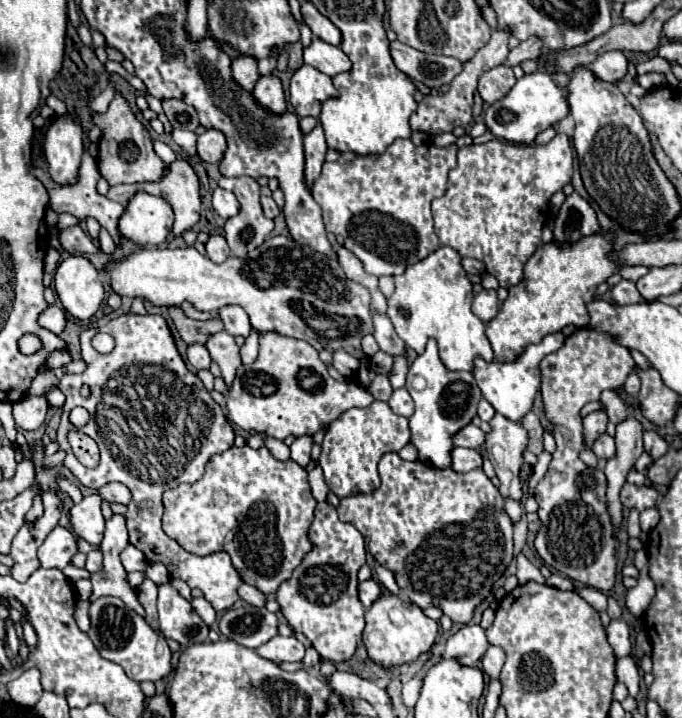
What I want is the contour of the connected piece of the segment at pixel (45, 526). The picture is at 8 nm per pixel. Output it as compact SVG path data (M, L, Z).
M47 490L43 494L43 506L45 506L43 516L37 518L35 522L25 520L23 528L17 532L11 544L11 552L9 552L9 556L13 558L11 576L19 582L25 582L39 568L37 550L47 538L47 534L59 524L61 518L63 502L53 490Z

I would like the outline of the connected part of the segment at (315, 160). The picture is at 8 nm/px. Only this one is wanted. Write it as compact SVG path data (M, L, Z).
M317 124L309 134L305 134L303 146L305 146L305 178L307 178L307 184L311 186L313 180L321 174L321 166L327 154L327 142L325 142L321 124Z

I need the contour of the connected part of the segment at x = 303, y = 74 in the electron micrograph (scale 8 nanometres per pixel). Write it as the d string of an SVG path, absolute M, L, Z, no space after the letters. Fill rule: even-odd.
M307 64L295 70L289 88L289 104L297 116L317 118L321 112L321 104L333 96L337 96L337 88L327 74Z

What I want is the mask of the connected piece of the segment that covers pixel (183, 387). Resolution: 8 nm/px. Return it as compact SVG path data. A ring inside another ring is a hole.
M127 312L101 326L99 332L107 332L115 338L115 350L109 356L95 352L91 338L97 330L85 330L81 334L81 356L87 362L87 368L81 374L63 376L57 386L67 398L57 430L59 446L67 452L65 466L79 478L81 484L93 490L97 490L99 484L109 482L125 484L133 494L127 512L129 542L145 554L147 562L161 562L169 570L171 580L179 578L191 588L203 590L207 602L217 612L229 610L239 600L237 588L239 582L243 582L231 564L231 556L227 552L215 552L209 556L185 552L161 530L161 496L167 488L181 482L197 482L205 474L209 458L233 446L233 428L221 406L205 390L203 382L195 376L195 372L187 370L163 316ZM81 384L91 386L91 398L83 398L79 394ZM73 406L83 406L91 414L89 424L79 430L91 436L101 450L101 460L95 468L85 468L73 456L67 440L67 434L75 430L67 418Z

